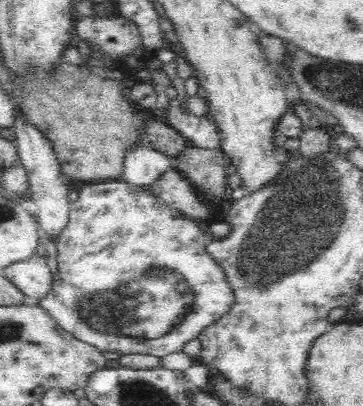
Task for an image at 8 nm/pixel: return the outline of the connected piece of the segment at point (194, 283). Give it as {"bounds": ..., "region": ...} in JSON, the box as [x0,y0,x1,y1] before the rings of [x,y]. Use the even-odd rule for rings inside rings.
{"bounds":[39,180,236,358],"region":[[[114,180],[114,181],[103,181],[103,183],[95,183],[91,185],[82,185],[79,191],[79,198],[74,203],[69,203],[69,221],[68,226],[61,232],[60,238],[57,240],[55,247],[57,248],[57,262],[58,262],[58,270],[59,270],[59,279],[53,282],[52,285],[52,292],[44,298],[44,300],[39,302],[39,305],[57,322],[57,326],[66,332],[69,332],[72,336],[75,336],[78,340],[82,342],[86,342],[91,344],[92,346],[96,347],[98,350],[103,352],[119,352],[120,354],[146,354],[158,358],[162,358],[163,356],[168,356],[169,354],[174,354],[175,352],[180,352],[183,350],[184,346],[190,342],[190,340],[194,340],[194,338],[199,338],[199,334],[202,334],[202,331],[205,328],[208,328],[211,324],[214,324],[217,320],[220,320],[228,311],[229,308],[235,303],[236,295],[234,295],[234,288],[229,285],[229,282],[224,277],[225,272],[223,268],[218,264],[209,254],[207,251],[207,246],[214,240],[210,233],[206,233],[204,229],[200,229],[198,227],[198,222],[192,219],[187,219],[186,217],[178,217],[175,218],[173,213],[173,208],[169,207],[166,203],[162,202],[158,197],[156,197],[151,192],[144,190],[144,188],[138,188],[136,185],[128,184],[124,180]],[[132,278],[144,278],[144,280],[138,280],[138,282],[132,282]]]}

